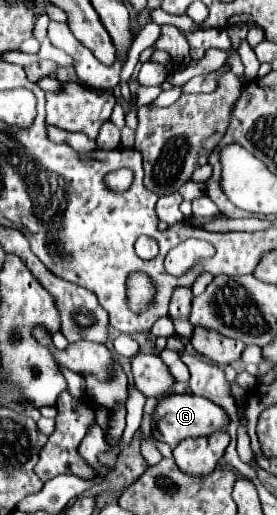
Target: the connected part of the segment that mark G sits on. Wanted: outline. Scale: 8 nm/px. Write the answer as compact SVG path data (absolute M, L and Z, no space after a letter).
M167 395L157 403L157 407L153 411L153 427L157 429L155 439L169 443L171 447L175 447L179 441L183 441L187 437L211 435L213 431L225 429L227 423L229 423L229 419L221 407L217 407L215 403L211 403L205 397L197 397L197 395Z

